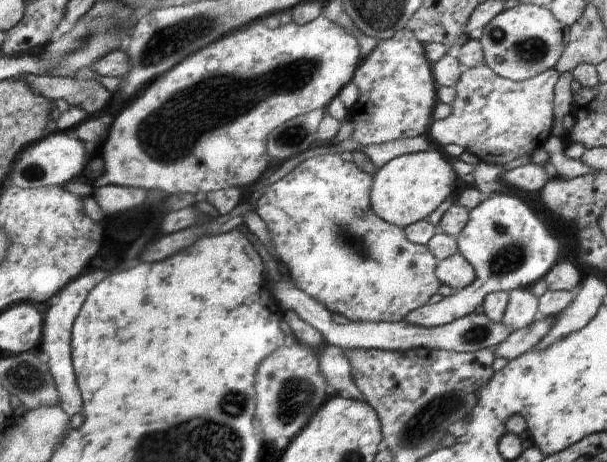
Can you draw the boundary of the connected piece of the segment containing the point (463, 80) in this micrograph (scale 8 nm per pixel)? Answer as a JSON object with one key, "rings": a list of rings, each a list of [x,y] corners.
{"rings":[[[486,64],[462,70],[454,87],[457,91],[451,103],[451,115],[434,120],[427,131],[442,147],[450,143],[461,145],[465,153],[475,155],[479,162],[507,165],[513,159],[533,153],[552,135],[553,89],[560,73],[553,69],[525,81],[513,81],[491,71]]]}

